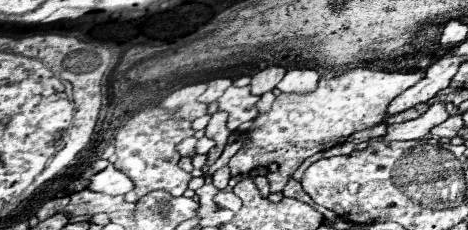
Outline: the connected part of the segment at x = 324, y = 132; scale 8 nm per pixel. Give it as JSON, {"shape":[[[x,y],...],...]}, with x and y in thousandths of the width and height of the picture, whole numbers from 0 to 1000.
{"shape":[[[756,296],[744,313],[731,313],[722,330],[709,339],[684,339],[675,391],[654,400],[654,409],[598,409],[581,461],[581,478],[573,496],[556,496],[547,522],[538,522],[538,557],[526,574],[534,617],[509,652],[491,704],[491,757],[509,765],[509,757],[534,757],[543,730],[573,730],[581,704],[594,713],[590,748],[573,748],[573,791],[577,791],[577,835],[603,835],[607,809],[615,800],[624,748],[667,670],[709,643],[718,626],[739,617],[739,600],[756,574],[769,574],[778,557],[791,557],[799,539],[812,539],[825,504],[825,470],[829,452],[859,409],[868,383],[885,374],[893,348],[902,348],[906,313],[825,313],[825,304],[791,304],[791,296]]]}

